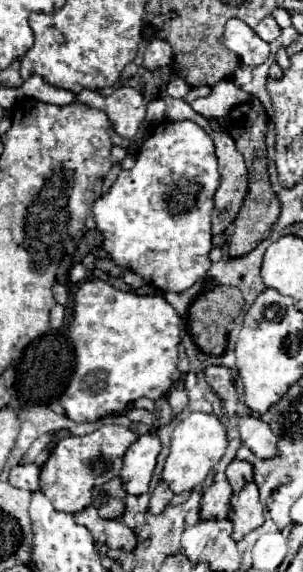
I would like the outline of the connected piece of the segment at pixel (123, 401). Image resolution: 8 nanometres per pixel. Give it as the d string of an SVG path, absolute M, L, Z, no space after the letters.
M104 280L82 282L74 294L74 316L70 322L70 340L76 352L76 370L60 398L66 416L74 422L96 422L108 414L122 414L134 400L146 396L162 398L168 388L180 378L178 370L178 342L182 320L176 310L162 296L136 296L122 292Z

